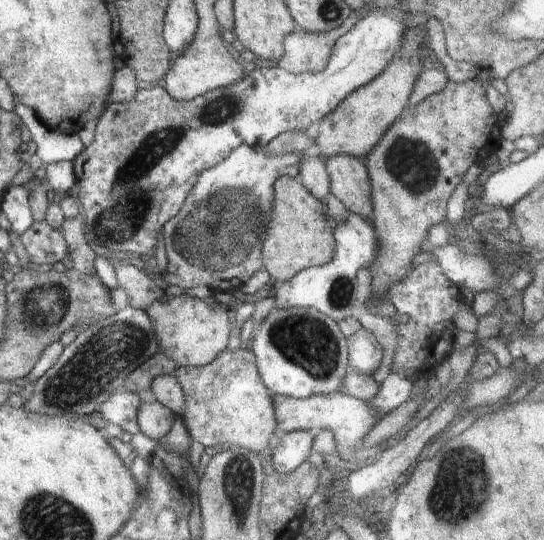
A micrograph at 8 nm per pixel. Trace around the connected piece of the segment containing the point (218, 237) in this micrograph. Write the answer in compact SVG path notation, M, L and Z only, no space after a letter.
M242 144L234 148L226 159L202 171L188 192L182 209L164 226L168 271L160 277L160 283L164 287L175 285L183 289L206 285L218 292L234 292L256 272L263 270L261 247L272 219L274 184L282 176L297 178L303 156L299 151L268 155L264 148L255 150Z

